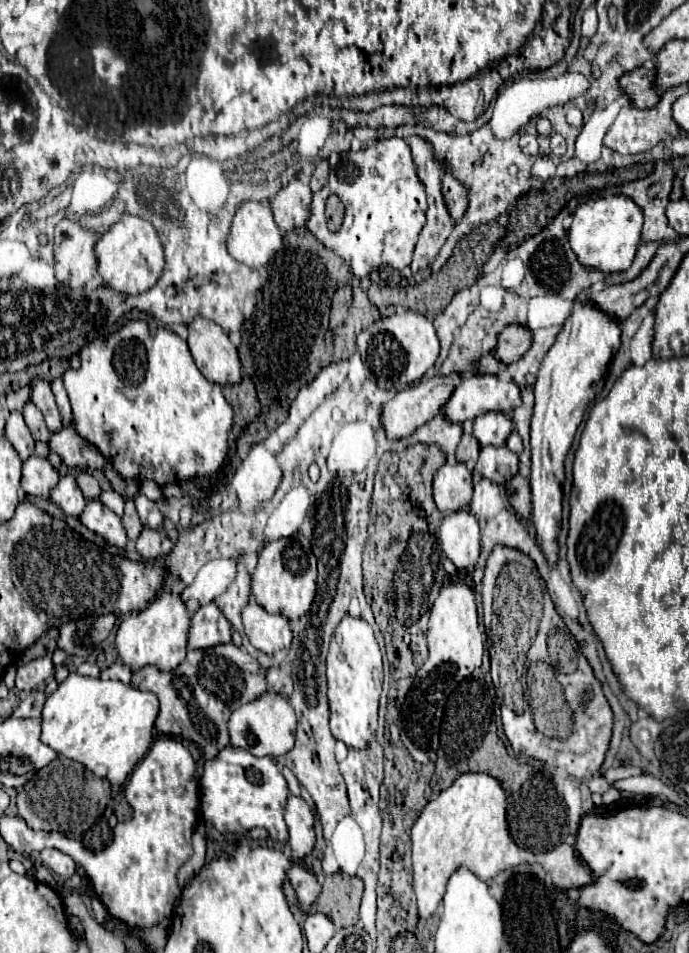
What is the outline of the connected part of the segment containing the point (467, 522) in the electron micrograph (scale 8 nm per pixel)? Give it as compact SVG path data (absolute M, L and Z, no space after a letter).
M454 511L442 519L438 543L458 569L472 569L480 555L480 527L470 511Z

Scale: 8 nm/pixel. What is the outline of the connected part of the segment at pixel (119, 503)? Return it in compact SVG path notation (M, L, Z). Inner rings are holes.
M110 489L110 491L104 491L104 493L100 495L100 499L102 499L102 503L106 503L116 515L122 515L122 511L124 511L124 497L122 497L120 493L116 493L114 489Z

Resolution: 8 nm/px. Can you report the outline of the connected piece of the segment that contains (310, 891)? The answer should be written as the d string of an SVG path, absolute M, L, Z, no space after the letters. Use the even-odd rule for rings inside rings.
M294 865L288 871L288 879L296 889L296 895L298 895L302 909L314 905L314 899L318 899L318 891L320 891L320 881L318 881L316 873L312 873L304 865Z

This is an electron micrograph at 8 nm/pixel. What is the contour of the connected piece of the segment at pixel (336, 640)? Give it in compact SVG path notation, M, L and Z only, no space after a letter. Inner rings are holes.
M346 615L332 635L326 665L328 665L326 675L328 675L328 701L330 701L330 731L338 741L344 741L346 747L366 749L378 729L378 697L382 691L382 681L380 681L382 654L372 627L362 619Z

